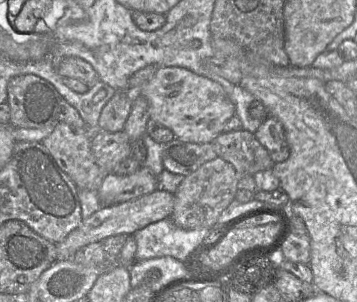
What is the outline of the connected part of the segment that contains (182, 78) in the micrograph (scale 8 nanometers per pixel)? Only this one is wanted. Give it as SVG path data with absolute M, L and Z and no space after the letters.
M161 67L161 68L159 68L156 71L156 73L154 74L154 76L149 81L147 81L145 84L143 84L136 93L133 93L133 94L140 94L147 99L148 104L149 104L149 118L150 119L157 121L160 124L162 124L163 126L170 129L173 132L175 138L177 138L183 142L212 143L223 132L223 128L224 128L224 125L226 124L226 122L235 115L235 106L231 102L227 93L225 92L225 90L219 83L217 83L209 78L206 78L204 76L198 75L188 69L181 68L181 67Z

